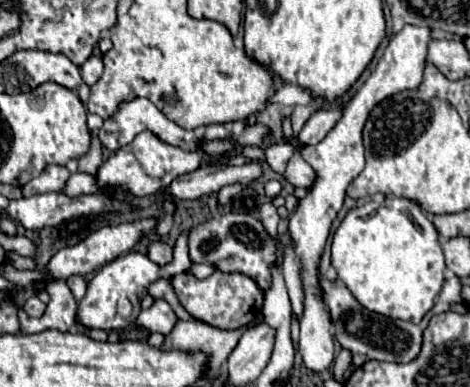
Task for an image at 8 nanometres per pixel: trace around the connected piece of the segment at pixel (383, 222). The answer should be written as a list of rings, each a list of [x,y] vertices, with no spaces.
[[[401,197],[353,207],[333,233],[331,265],[363,307],[411,323],[419,323],[433,307],[445,271],[437,229],[417,205]]]

